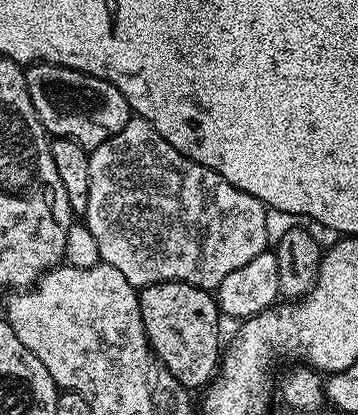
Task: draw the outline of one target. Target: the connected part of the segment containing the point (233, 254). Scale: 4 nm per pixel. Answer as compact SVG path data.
M139 117L129 119L114 137L91 148L88 164L90 201L86 226L90 233L94 233L94 241L98 241L101 260L114 265L132 287L143 289L155 283L189 283L212 293L228 274L234 273L234 269L269 250L266 233L269 208L264 202L238 189L214 173L214 169L178 153L178 149L150 125L150 121Z

